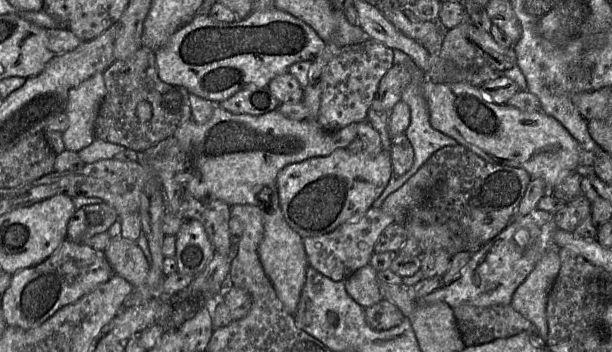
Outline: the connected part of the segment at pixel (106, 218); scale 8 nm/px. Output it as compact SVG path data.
M106 202L83 206L70 218L66 239L86 245L96 234L107 232L118 219L116 210Z

